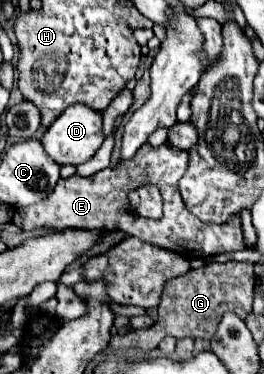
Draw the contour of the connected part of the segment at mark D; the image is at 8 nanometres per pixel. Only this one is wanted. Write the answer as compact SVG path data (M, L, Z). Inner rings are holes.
M75 103L71 107L67 107L55 121L53 125L41 135L41 143L47 151L47 155L57 161L59 165L63 163L71 163L71 165L79 165L89 161L95 151L101 147L101 143L105 141L103 135L103 125L101 125L101 113L93 111L91 107L85 107L83 103Z

